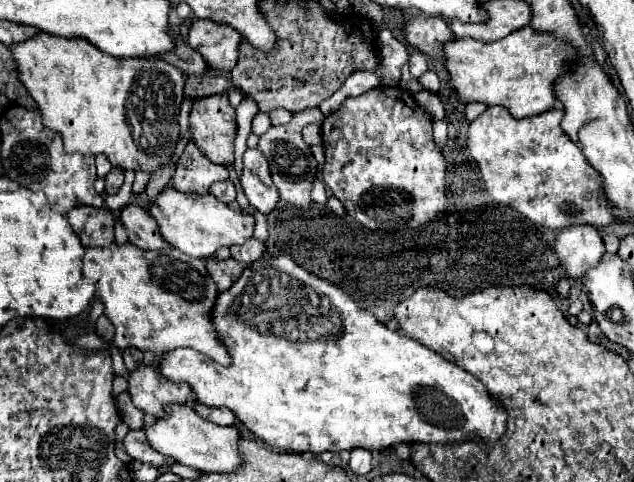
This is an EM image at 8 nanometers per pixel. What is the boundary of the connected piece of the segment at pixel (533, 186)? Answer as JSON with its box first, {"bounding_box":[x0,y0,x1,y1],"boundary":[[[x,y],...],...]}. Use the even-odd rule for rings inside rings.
{"bounding_box":[468,106,614,230],"boundary":[[[490,106],[468,128],[470,156],[480,168],[488,194],[498,204],[518,210],[528,220],[542,224],[546,228],[552,228],[552,230],[562,230],[564,224],[592,224],[596,228],[608,226],[614,222],[614,218],[608,210],[610,206],[602,192],[602,178],[588,164],[582,150],[560,128],[562,116],[564,116],[562,108],[552,108],[552,110],[536,114],[536,116],[514,118],[514,116],[510,116],[510,112],[506,112],[506,108]]]}

